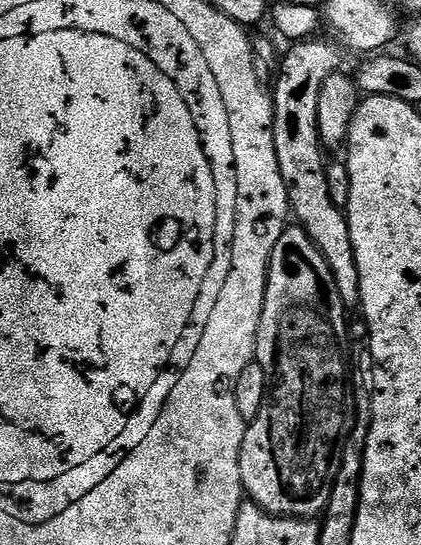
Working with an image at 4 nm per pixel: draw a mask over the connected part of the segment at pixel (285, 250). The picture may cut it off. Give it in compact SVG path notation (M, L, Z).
M287 227L275 243L275 247L269 256L269 276L265 279L265 306L261 312L261 322L257 328L257 343L255 346L256 364L263 367L265 380L268 385L267 396L261 405L259 415L254 421L248 422L245 438L241 444L239 455L239 471L241 472L241 487L247 494L248 500L253 501L261 509L266 509L274 517L299 517L302 519L313 519L324 514L331 499L331 487L337 478L337 472L341 466L341 456L345 450L345 443L351 428L351 385L345 382L345 376L349 369L345 366L345 353L341 350L341 341L337 333L345 329L345 313L347 306L341 302L339 287L333 278L331 267L327 259L319 251L319 247L307 235L307 231L300 227Z

